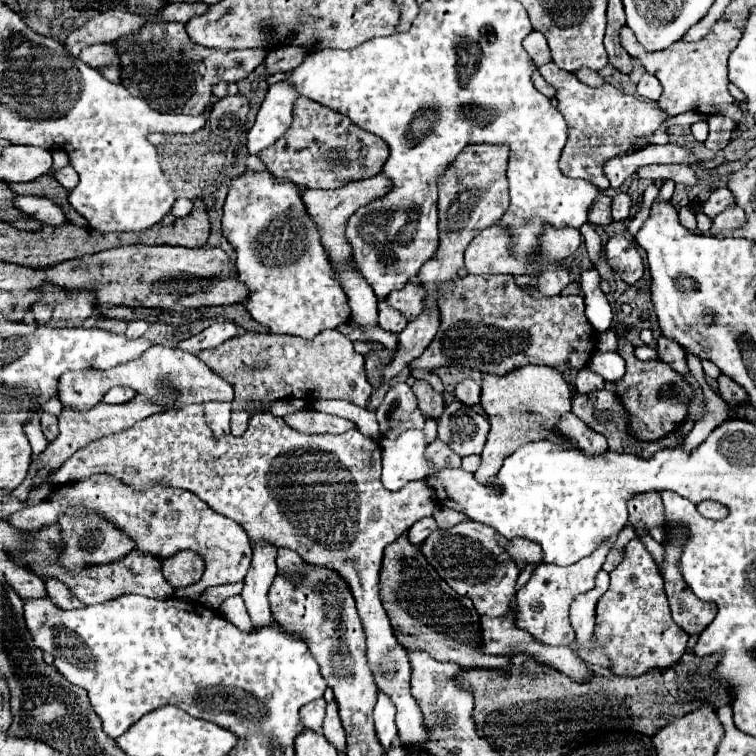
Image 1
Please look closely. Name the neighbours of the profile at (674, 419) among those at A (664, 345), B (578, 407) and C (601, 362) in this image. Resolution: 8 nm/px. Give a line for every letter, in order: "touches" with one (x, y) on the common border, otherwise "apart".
A: touches (670, 368)
B: touches (628, 423)
C: touches (625, 368)

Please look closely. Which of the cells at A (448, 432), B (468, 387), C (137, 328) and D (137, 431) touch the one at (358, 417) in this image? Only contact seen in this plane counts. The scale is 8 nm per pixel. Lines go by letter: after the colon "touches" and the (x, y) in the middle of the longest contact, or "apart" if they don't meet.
A: apart
B: apart
C: apart
D: touches (365, 435)

